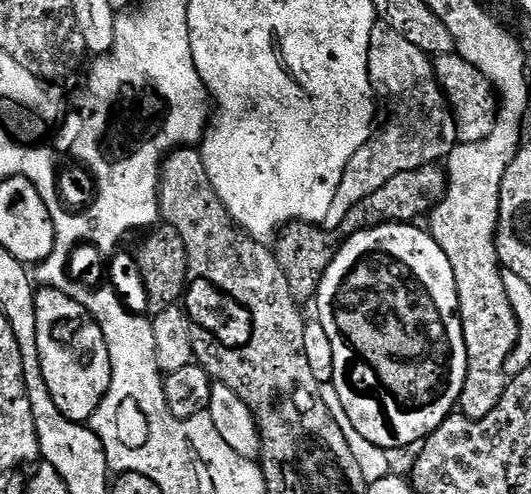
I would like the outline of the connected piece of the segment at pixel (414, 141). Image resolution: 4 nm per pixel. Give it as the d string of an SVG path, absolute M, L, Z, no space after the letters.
M381 21L375 22L372 29L368 73L371 92L386 102L390 120L379 135L378 132L371 134L368 142L356 149L356 157L348 163L348 169L340 179L340 189L336 189L336 197L332 197L332 205L326 214L324 226L331 233L345 224L348 213L352 213L364 197L388 185L392 177L429 163L441 164L459 142L458 124L454 122L454 113L440 82L435 60L416 49L416 45L404 41L396 29Z

